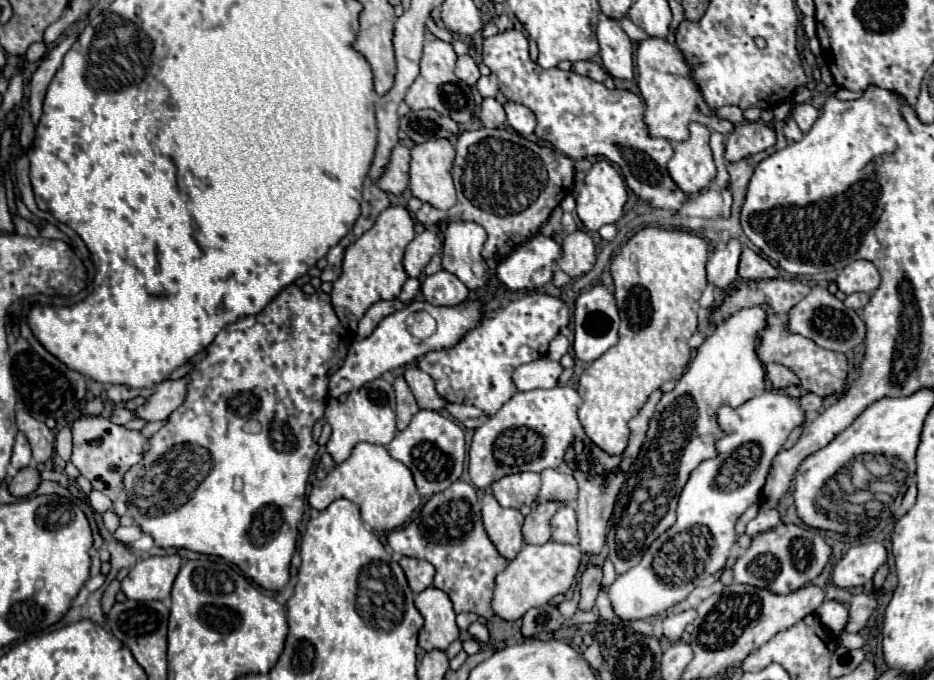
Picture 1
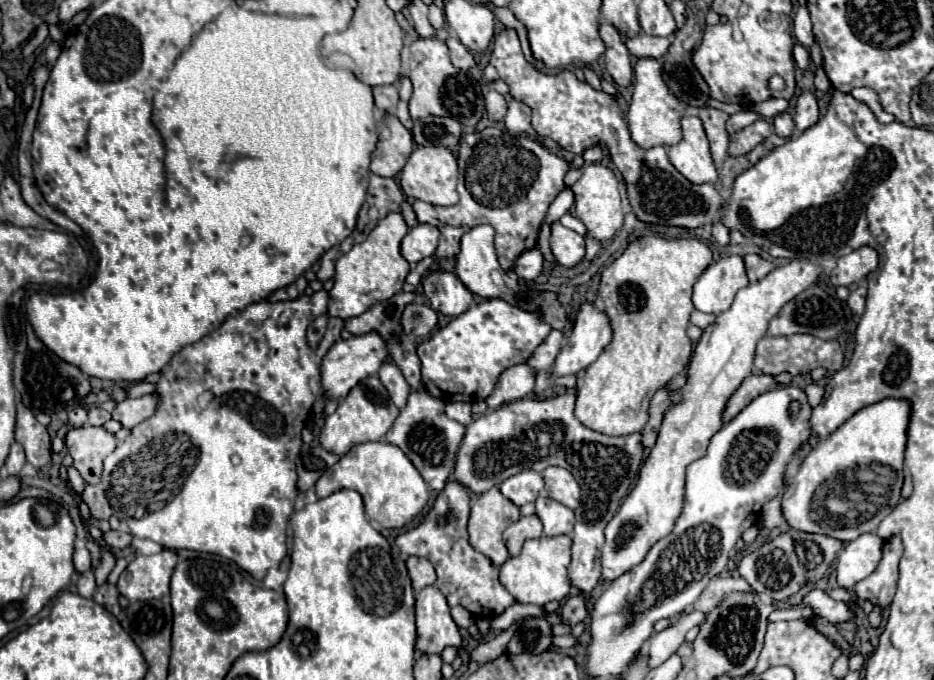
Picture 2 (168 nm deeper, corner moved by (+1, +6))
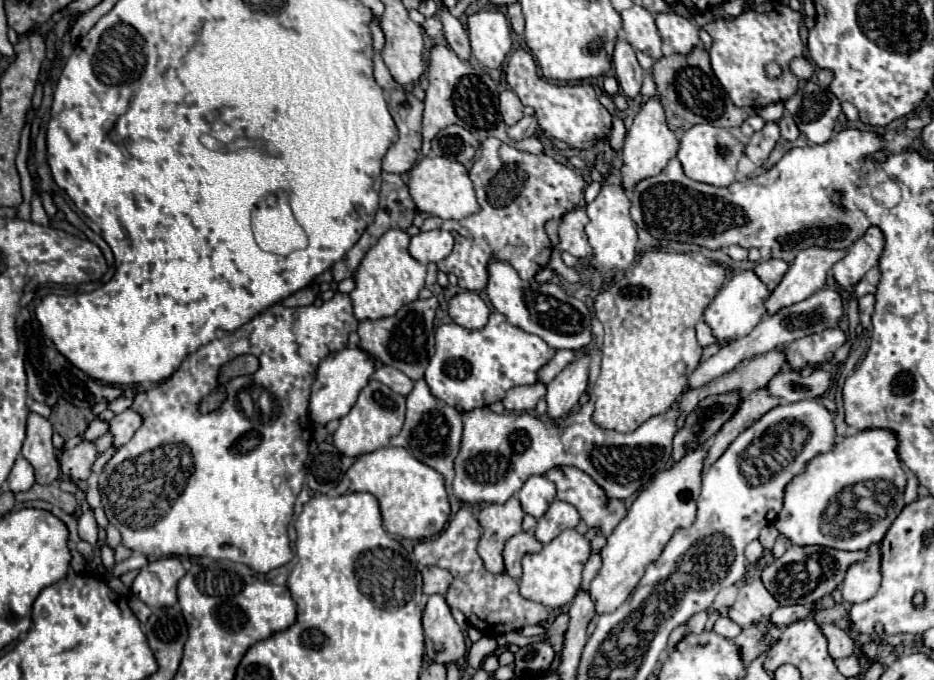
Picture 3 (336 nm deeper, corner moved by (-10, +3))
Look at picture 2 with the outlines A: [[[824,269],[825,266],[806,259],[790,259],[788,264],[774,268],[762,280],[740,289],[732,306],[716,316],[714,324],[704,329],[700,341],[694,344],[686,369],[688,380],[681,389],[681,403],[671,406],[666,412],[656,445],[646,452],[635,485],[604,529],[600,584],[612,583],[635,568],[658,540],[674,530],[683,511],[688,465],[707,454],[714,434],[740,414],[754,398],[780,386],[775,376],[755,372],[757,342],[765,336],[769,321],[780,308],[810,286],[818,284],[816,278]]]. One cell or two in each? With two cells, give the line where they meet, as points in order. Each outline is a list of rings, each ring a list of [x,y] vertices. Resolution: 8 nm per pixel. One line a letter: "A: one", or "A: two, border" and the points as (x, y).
A: two, border (754, 372), (748, 375), (727, 399), (721, 412), (721, 422), (724, 425)

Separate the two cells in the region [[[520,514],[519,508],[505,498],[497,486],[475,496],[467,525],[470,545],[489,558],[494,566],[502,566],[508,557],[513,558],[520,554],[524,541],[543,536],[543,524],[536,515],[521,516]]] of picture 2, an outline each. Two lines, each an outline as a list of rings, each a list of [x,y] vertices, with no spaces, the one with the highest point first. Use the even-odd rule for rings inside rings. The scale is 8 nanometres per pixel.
[[[497,486],[490,488],[484,494],[475,496],[471,505],[471,514],[467,525],[470,545],[474,550],[481,552],[486,558],[489,558],[494,566],[502,566],[509,557],[508,548],[505,548],[502,541],[502,533],[504,533],[504,530],[510,524],[520,519],[520,514],[519,508],[508,500],[508,498],[505,498]]]
[[[536,515],[521,516],[517,522],[510,524],[504,533],[502,541],[508,548],[510,558],[520,554],[524,541],[528,539],[539,539],[543,536],[543,524]]]

